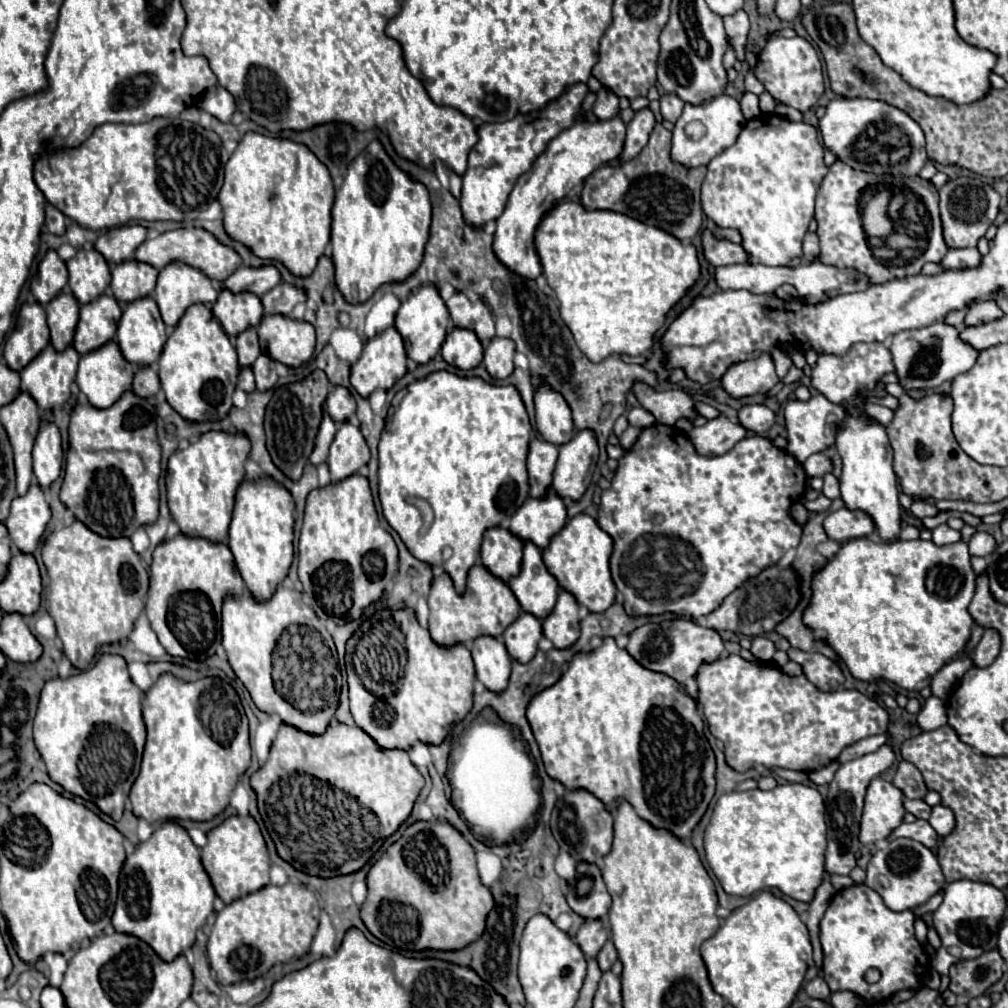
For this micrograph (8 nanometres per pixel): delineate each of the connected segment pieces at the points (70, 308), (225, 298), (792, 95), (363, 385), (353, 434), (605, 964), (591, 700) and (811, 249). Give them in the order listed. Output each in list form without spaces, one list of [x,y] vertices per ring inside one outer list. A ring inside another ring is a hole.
[[[62,292],[44,306],[48,316],[50,342],[54,344],[54,348],[58,348],[58,352],[62,352],[62,348],[72,346],[74,328],[78,324],[78,308],[80,306],[76,298],[68,292]]]
[[[222,290],[218,294],[218,300],[212,304],[212,314],[220,322],[222,330],[234,338],[246,328],[256,328],[258,320],[264,316],[264,308],[260,298],[250,292],[232,294],[228,290]]]
[[[778,36],[768,40],[766,46],[758,52],[758,60],[752,72],[774,100],[786,106],[792,106],[800,112],[806,112],[808,108],[812,108],[818,102],[818,98],[824,94],[824,76],[822,76],[818,54],[812,48],[812,44],[800,36],[794,36],[794,38]]]
[[[388,328],[364,344],[360,360],[352,364],[350,382],[362,398],[368,398],[376,388],[390,390],[404,374],[406,350],[402,336],[396,328]]]
[[[350,422],[340,424],[328,456],[332,484],[342,482],[344,478],[356,474],[362,466],[368,464],[368,460],[370,460],[370,450],[366,446],[360,428],[352,426]]]
[[[608,940],[608,942],[604,944],[604,948],[598,952],[596,960],[598,960],[598,966],[600,966],[602,972],[608,972],[608,970],[612,968],[612,964],[616,962],[616,948],[614,948],[614,944],[612,944],[610,940]]]
[[[604,638],[602,646],[598,650],[594,650],[590,654],[576,654],[574,660],[570,662],[570,668],[562,674],[562,678],[556,684],[532,698],[532,702],[528,706],[528,712],[526,712],[526,718],[532,726],[534,738],[540,746],[540,752],[542,752],[546,772],[552,780],[562,782],[568,790],[582,790],[582,788],[588,790],[598,800],[602,800],[608,810],[614,810],[620,800],[626,800],[626,802],[632,804],[632,808],[638,812],[638,816],[644,818],[652,828],[666,830],[682,842],[692,838],[694,828],[700,824],[700,820],[702,820],[704,812],[708,810],[708,804],[710,804],[710,800],[716,792],[716,758],[714,758],[714,752],[712,752],[712,748],[710,748],[710,744],[704,736],[704,722],[698,714],[696,700],[692,696],[688,696],[684,686],[680,686],[674,678],[642,668],[626,650],[618,648],[612,638]]]
[[[808,232],[806,238],[804,238],[804,244],[802,244],[802,258],[806,262],[814,262],[820,254],[820,248],[818,248],[818,236],[814,232]]]

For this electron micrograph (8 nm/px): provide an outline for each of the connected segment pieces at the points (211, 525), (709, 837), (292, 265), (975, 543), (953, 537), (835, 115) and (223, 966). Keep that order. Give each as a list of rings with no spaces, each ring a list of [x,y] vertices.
[[[208,432],[192,442],[186,450],[174,452],[168,460],[166,484],[168,484],[168,508],[174,522],[180,526],[180,532],[190,532],[190,536],[206,536],[206,540],[214,540],[216,544],[226,542],[228,526],[234,510],[234,496],[238,486],[244,482],[246,472],[244,464],[250,456],[250,442],[246,436],[230,436],[224,432]]]
[[[782,784],[776,786],[774,790],[754,788],[746,792],[734,790],[730,794],[724,794],[714,808],[714,816],[704,836],[708,866],[712,868],[724,892],[736,896],[750,896],[766,888],[778,888],[794,900],[810,902],[824,874],[824,852],[826,852],[824,810],[826,808],[820,792],[806,784]]]
[[[248,132],[238,142],[238,148],[226,164],[224,186],[218,202],[224,212],[224,230],[232,240],[244,244],[262,260],[276,260],[284,264],[296,278],[308,278],[314,272],[318,258],[326,252],[332,228],[330,212],[334,206],[334,186],[326,166],[320,164],[320,160],[302,144]]]
[[[976,532],[968,544],[972,556],[988,556],[996,548],[996,540],[988,532]]]
[[[940,524],[938,528],[932,530],[932,542],[938,544],[938,546],[944,546],[944,544],[954,544],[954,542],[960,542],[962,540],[962,534],[954,528],[950,528],[948,524]]]
[[[836,98],[826,106],[826,114],[818,120],[824,146],[842,162],[860,172],[918,176],[928,162],[926,138],[922,128],[902,110],[864,98]]]
[[[294,882],[280,888],[268,884],[266,888],[224,906],[212,924],[206,952],[218,984],[226,986],[238,984],[240,980],[252,980],[270,972],[274,964],[286,964],[306,956],[318,930],[318,922],[318,896]]]

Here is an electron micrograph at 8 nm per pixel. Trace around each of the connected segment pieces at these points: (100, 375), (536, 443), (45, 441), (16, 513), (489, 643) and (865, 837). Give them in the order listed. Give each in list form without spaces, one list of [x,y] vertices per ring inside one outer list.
[[[114,340],[94,352],[84,354],[78,362],[76,384],[78,384],[80,392],[88,398],[88,404],[94,408],[110,408],[114,402],[118,402],[118,396],[122,396],[122,392],[132,388],[132,384],[130,384],[132,378],[134,378],[134,366],[124,360],[124,356]]]
[[[540,438],[530,442],[528,452],[528,474],[530,474],[530,496],[546,496],[552,488],[552,474],[558,460],[558,448]]]
[[[42,420],[32,456],[34,456],[34,476],[38,484],[42,484],[42,488],[48,490],[62,472],[62,456],[64,456],[56,424]]]
[[[32,484],[26,496],[18,496],[12,502],[10,518],[6,520],[6,528],[10,540],[20,552],[30,552],[40,544],[40,538],[46,532],[50,522],[50,508],[44,500],[44,492],[38,484]]]
[[[480,636],[470,644],[470,652],[476,664],[476,678],[494,694],[502,694],[508,688],[512,658],[502,640]]]
[[[874,778],[870,782],[858,834],[858,840],[862,844],[884,840],[894,828],[898,828],[898,824],[902,824],[906,812],[902,798],[904,794],[892,782],[886,782],[882,778]]]

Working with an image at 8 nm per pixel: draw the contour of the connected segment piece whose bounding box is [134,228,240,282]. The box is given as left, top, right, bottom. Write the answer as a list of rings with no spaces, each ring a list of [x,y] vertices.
[[[180,228],[180,230],[164,232],[152,240],[144,240],[136,248],[134,260],[146,262],[146,264],[154,266],[156,270],[166,268],[166,264],[172,264],[174,260],[182,260],[184,264],[198,268],[204,276],[210,276],[210,280],[216,280],[216,282],[224,280],[226,276],[230,276],[240,266],[240,258],[234,250],[230,250],[228,246],[222,246],[210,232],[200,230],[200,228]]]

